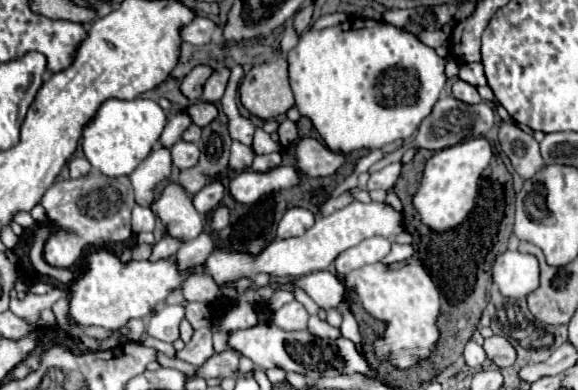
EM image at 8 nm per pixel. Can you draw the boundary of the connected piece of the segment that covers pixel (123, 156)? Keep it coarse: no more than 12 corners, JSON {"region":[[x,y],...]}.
{"region":[[107,100],[83,128],[83,154],[129,176],[165,128],[153,100]]}

